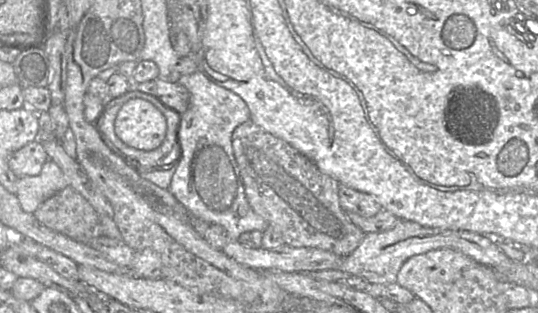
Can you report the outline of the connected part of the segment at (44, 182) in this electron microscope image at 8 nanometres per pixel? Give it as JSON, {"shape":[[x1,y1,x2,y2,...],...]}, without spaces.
{"shape":[[48,159,36,176,18,179,16,196,22,210,33,213,45,200,69,185,60,167]]}

